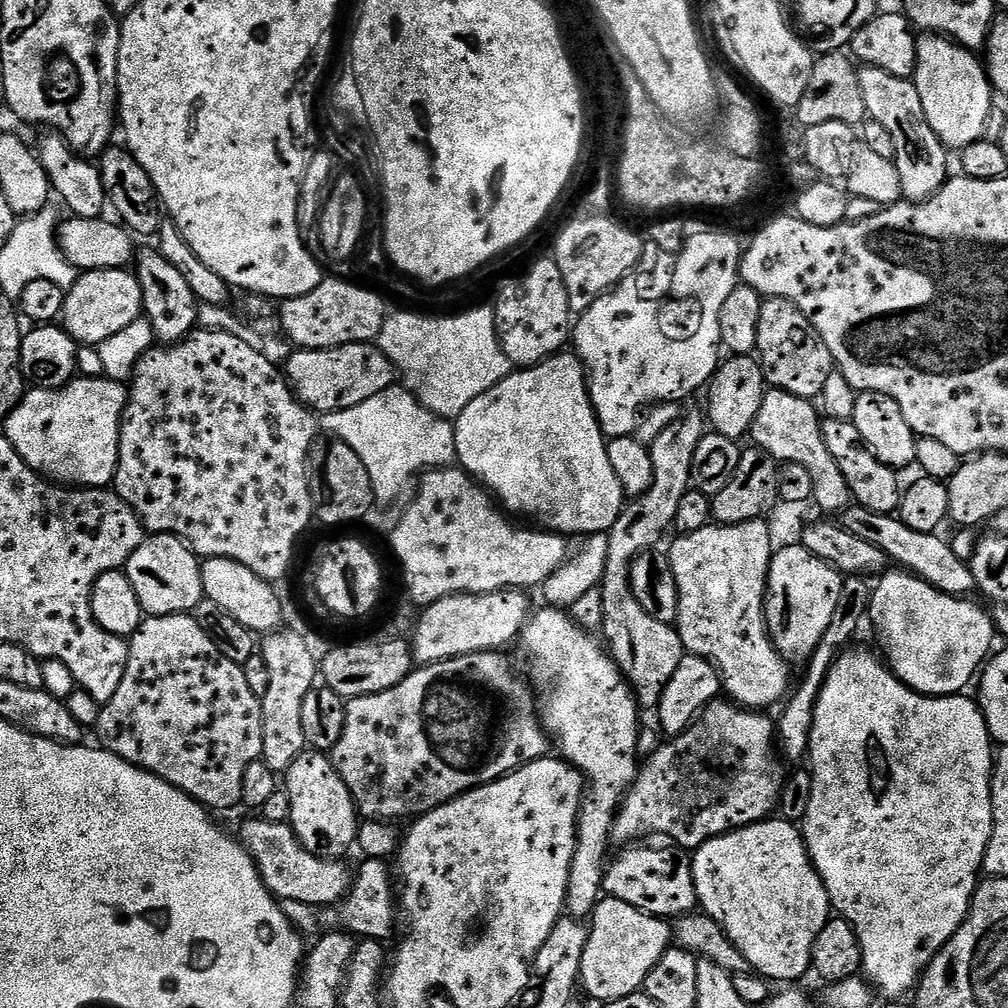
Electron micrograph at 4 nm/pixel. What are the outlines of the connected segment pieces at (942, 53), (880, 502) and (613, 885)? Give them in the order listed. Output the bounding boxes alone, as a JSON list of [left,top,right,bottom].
[[914,34,994,150],[822,419,902,514],[604,846,698,918]]

